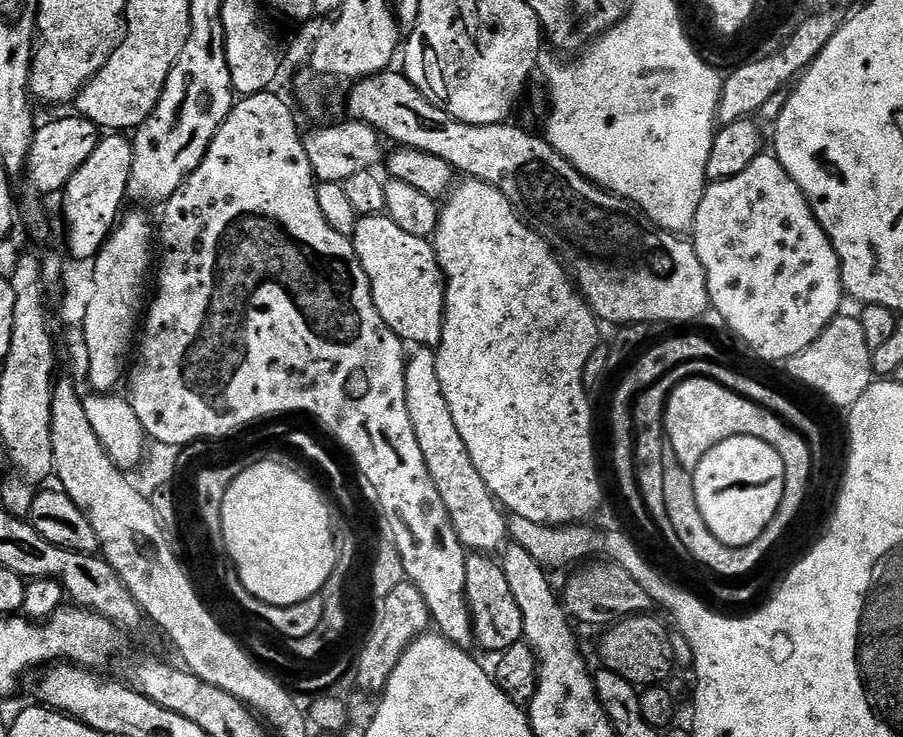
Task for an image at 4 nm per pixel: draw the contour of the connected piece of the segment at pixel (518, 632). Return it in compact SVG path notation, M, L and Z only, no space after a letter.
M472 552L466 558L466 602L468 613L472 615L472 634L477 645L481 644L488 652L499 654L506 651L514 642L524 640L524 623L522 610L518 610L518 602L514 602L514 593L510 591L510 582L506 582L504 565L499 559L483 552Z

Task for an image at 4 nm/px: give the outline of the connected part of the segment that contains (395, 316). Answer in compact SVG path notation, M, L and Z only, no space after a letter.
M387 214L359 217L350 239L358 254L358 262L362 262L362 270L366 270L366 278L370 278L370 294L378 314L382 314L382 322L386 322L386 326L390 326L390 330L409 345L439 345L444 314L444 271L440 268L431 243L423 236L406 234L406 230L394 226Z

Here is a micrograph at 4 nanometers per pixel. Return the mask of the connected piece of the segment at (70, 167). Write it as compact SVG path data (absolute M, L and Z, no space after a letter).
M79 114L64 116L61 120L52 120L49 124L41 123L32 139L32 148L28 151L26 180L29 180L44 196L63 193L73 174L80 169L82 162L94 154L102 138L101 129L94 122L85 120Z

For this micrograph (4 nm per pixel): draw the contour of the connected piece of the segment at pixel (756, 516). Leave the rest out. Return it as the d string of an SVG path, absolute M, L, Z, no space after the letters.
M751 434L738 438L726 438L726 442L718 442L702 462L692 472L694 482L694 498L698 498L698 510L702 510L702 518L706 518L706 526L710 526L710 534L731 548L750 546L770 526L770 518L778 510L778 502L782 502L784 493L784 467L782 458L778 458L778 450Z

